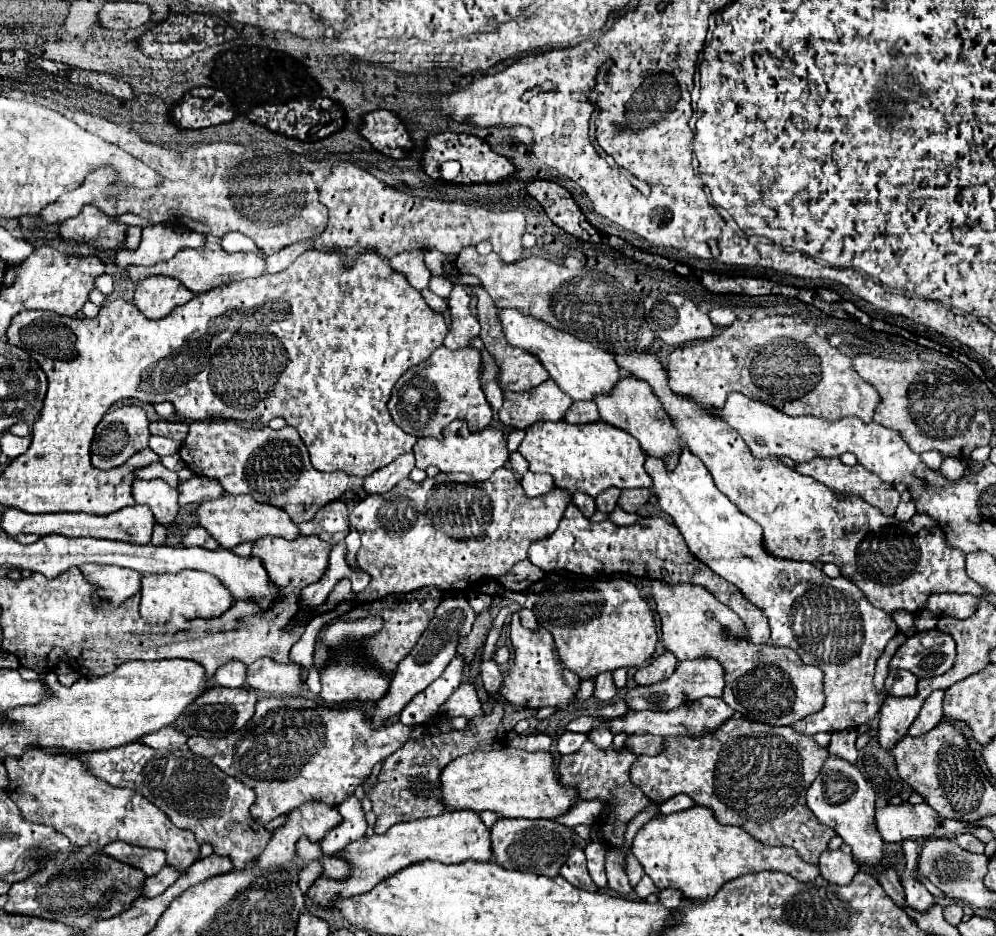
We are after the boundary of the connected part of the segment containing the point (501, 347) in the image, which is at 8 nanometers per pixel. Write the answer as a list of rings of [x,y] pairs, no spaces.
[[[475,287],[475,295],[477,295],[477,319],[481,323],[481,339],[485,343],[485,347],[489,349],[489,353],[493,353],[493,357],[497,359],[499,367],[501,367],[501,389],[505,391],[529,391],[537,385],[541,385],[543,381],[549,379],[549,373],[547,369],[537,361],[537,357],[525,353],[523,349],[517,349],[517,347],[511,347],[507,341],[505,341],[505,333],[501,329],[501,321],[497,321],[497,307],[493,303],[493,299],[487,295],[487,293],[481,293],[483,289],[481,287]]]

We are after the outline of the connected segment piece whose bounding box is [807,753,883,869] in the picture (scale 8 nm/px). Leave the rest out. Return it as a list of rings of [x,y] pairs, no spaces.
[[[829,753],[825,765],[821,767],[821,773],[817,775],[817,779],[811,783],[811,787],[807,791],[807,805],[821,823],[825,823],[837,831],[837,835],[853,849],[853,857],[863,867],[871,867],[871,869],[881,867],[883,841],[881,841],[881,835],[877,835],[877,827],[873,825],[875,791],[865,781],[865,777],[857,769],[857,765]]]

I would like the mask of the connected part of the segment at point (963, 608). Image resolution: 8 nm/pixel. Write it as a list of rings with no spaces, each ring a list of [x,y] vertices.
[[[941,593],[929,597],[929,611],[939,617],[957,617],[967,619],[979,607],[979,599],[973,595],[957,595],[957,593]]]

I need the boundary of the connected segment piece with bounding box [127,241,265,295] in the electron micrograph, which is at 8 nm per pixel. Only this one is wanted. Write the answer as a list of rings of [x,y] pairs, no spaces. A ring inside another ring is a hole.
[[[207,241],[203,247],[199,249],[183,249],[179,251],[171,261],[165,263],[157,263],[153,267],[129,267],[127,275],[139,283],[143,277],[149,275],[169,275],[179,279],[189,291],[193,291],[195,295],[205,293],[217,285],[229,283],[229,281],[241,281],[241,279],[251,279],[251,277],[261,277],[265,273],[265,261],[257,255],[257,253],[227,253],[221,249],[219,243],[211,243]]]

